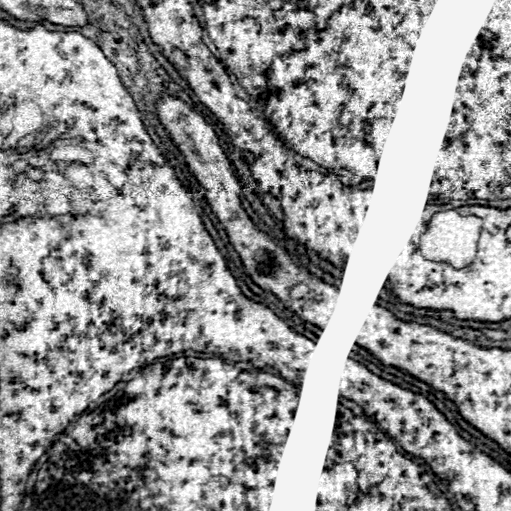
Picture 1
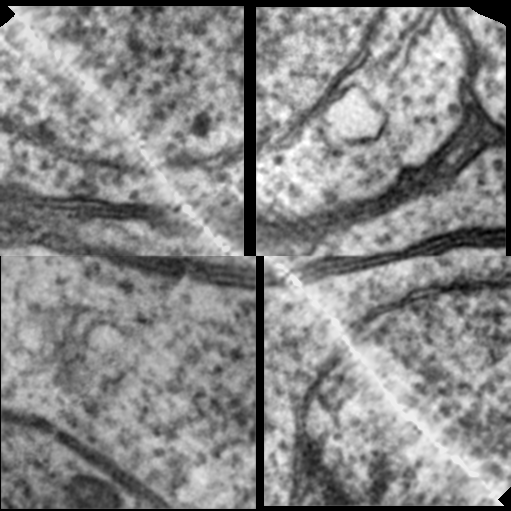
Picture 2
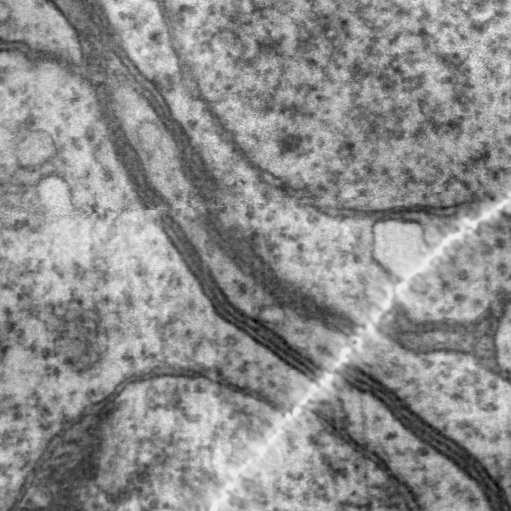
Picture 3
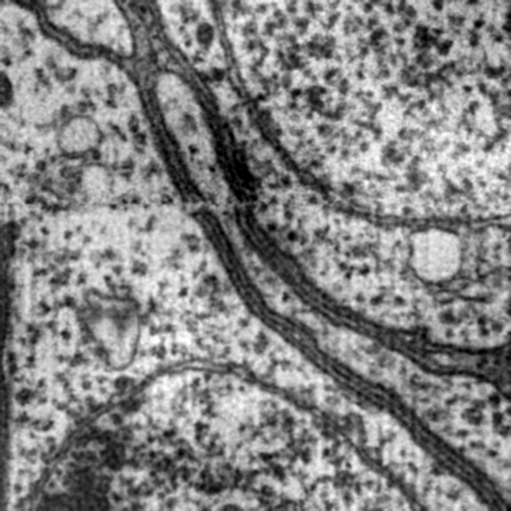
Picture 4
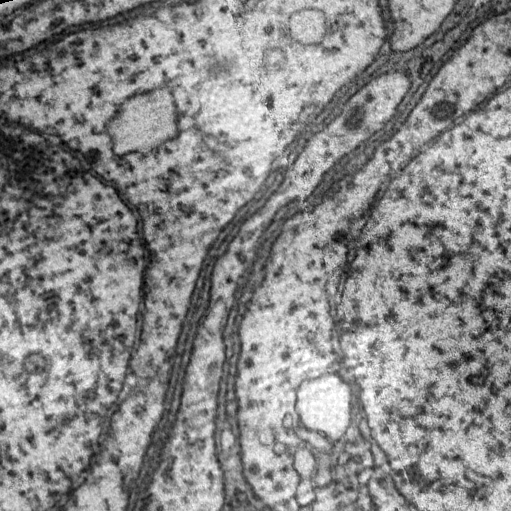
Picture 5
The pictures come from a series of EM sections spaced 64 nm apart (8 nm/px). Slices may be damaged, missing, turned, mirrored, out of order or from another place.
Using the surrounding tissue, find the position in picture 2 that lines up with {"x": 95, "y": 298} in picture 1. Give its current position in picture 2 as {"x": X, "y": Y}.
{"x": 208, "y": 408}

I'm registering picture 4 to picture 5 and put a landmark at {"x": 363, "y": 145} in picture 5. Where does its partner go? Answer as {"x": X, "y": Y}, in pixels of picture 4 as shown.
{"x": 208, "y": 127}

